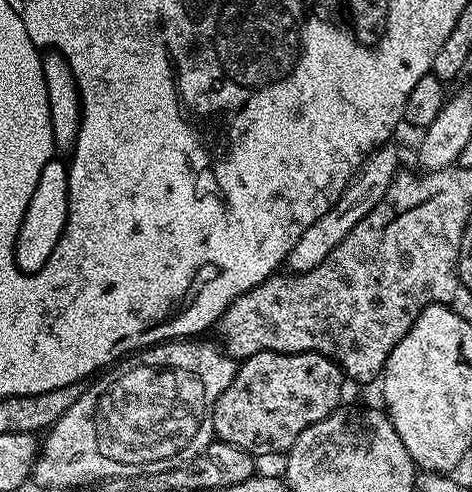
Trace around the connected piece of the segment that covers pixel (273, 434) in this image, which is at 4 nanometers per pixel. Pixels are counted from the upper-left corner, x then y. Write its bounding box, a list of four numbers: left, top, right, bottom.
[213,352,345,456]

